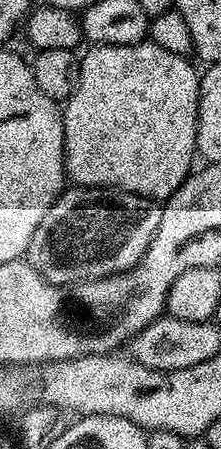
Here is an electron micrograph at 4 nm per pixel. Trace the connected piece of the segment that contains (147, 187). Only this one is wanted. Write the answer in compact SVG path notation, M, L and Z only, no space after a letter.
M149 43L140 45L95 45L81 54L80 79L76 91L65 102L62 114L64 127L64 143L66 144L66 171L69 180L78 187L101 187L111 191L135 193L151 199L165 199L185 183L192 172L190 164L196 161L196 123L198 122L198 78L199 70L193 69L187 58L172 55L172 51L164 51L164 47L156 47Z

